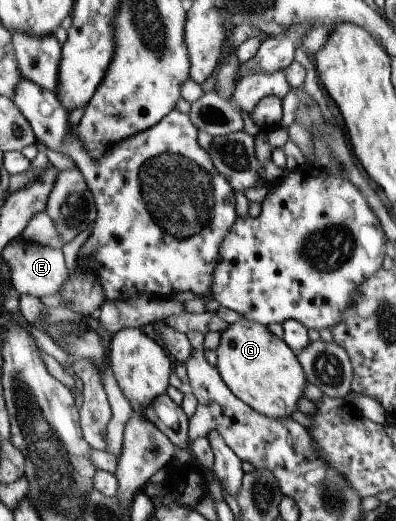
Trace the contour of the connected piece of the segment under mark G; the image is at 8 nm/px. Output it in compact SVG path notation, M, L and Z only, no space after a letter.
M245 317L227 325L219 334L219 342L214 350L214 367L225 386L241 402L263 416L290 417L307 382L296 355L284 340L269 332L266 326Z

